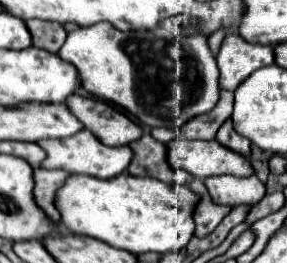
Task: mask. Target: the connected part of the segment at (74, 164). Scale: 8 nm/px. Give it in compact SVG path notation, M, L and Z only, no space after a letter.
M81 129L81 133L75 133L67 139L45 139L39 141L43 149L47 151L47 159L43 161L45 169L63 169L67 173L79 173L79 175L91 175L97 179L111 179L119 173L125 173L131 163L131 147L107 147L103 145L91 131Z

